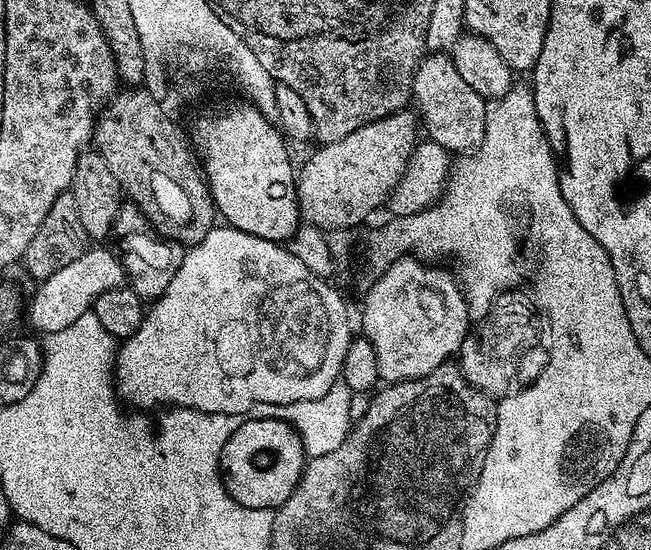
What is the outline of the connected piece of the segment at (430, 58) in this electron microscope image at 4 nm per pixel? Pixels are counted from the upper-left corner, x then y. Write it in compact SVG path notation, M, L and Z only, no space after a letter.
M428 54L417 64L412 73L411 103L422 121L427 139L442 146L449 154L468 154L479 149L484 141L484 131L488 121L488 104L466 82L454 66L454 62L444 54Z

